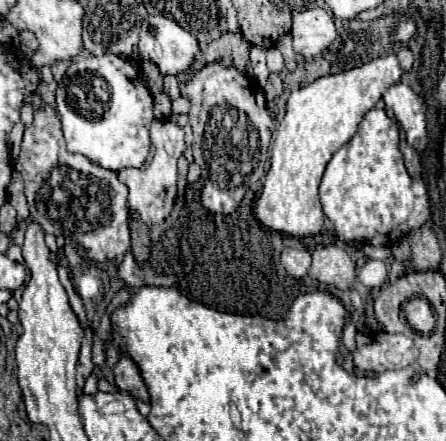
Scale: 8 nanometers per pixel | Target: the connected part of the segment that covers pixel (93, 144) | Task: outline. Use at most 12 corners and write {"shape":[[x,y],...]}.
{"shape":[[77,55],[57,91],[71,153],[143,167],[153,95],[121,55]]}

